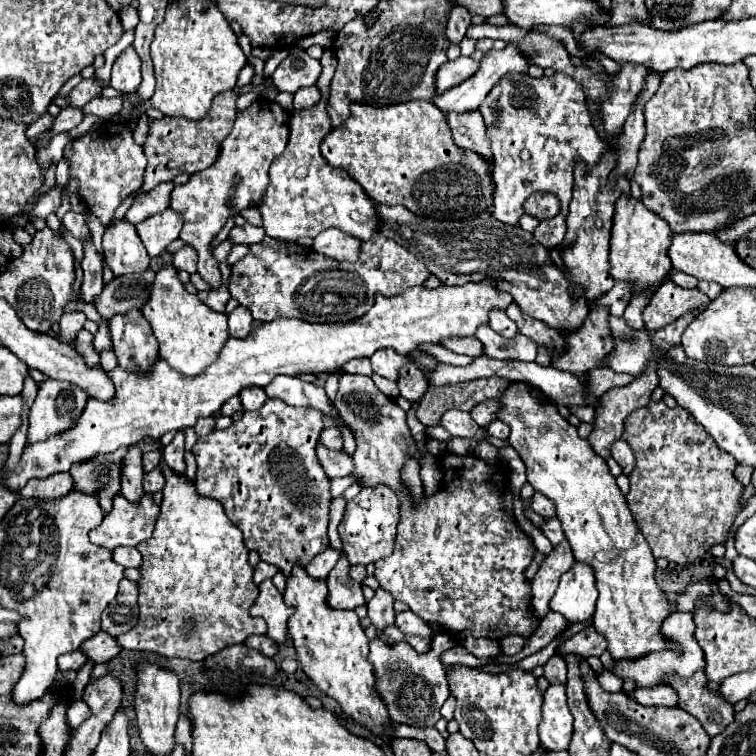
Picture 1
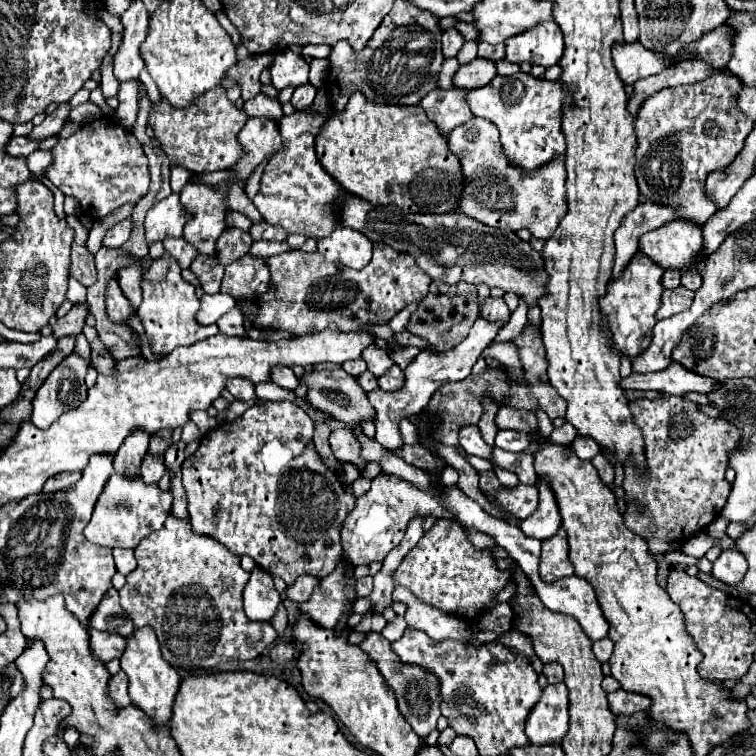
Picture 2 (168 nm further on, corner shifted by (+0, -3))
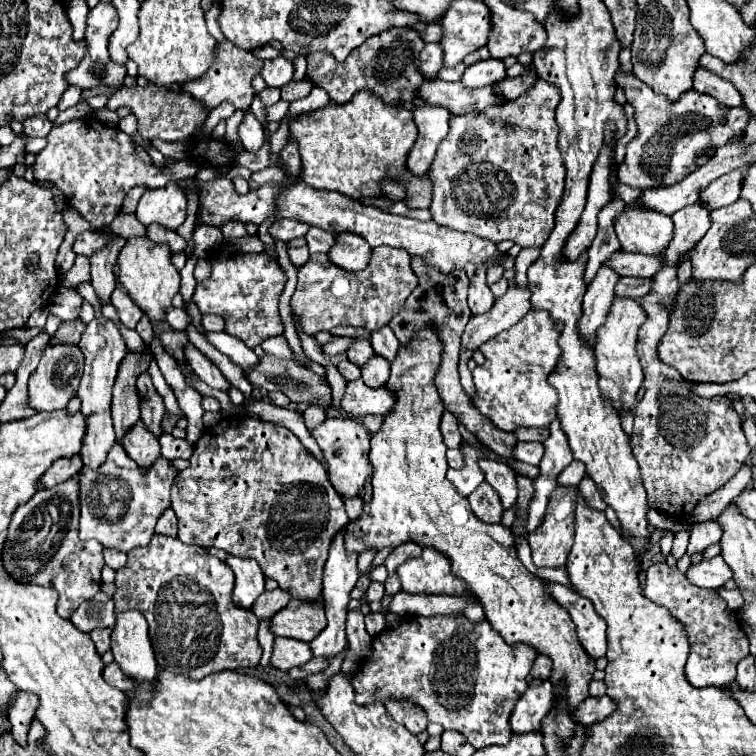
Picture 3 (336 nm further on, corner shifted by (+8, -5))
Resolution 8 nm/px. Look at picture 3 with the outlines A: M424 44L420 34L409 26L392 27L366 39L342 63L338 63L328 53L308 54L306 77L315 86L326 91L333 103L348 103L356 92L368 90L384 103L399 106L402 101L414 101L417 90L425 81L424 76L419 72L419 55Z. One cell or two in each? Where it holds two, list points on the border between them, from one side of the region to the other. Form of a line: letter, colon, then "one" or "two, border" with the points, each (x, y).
A: one

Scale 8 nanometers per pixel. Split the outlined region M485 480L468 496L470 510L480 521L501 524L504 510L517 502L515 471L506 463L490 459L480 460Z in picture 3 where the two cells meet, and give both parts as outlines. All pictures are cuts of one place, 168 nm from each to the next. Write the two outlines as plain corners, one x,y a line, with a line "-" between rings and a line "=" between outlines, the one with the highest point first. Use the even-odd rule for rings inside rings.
490,459
480,460
479,466
485,474
485,481
500,497
504,510
509,510
517,502
517,481
515,471
506,463
=
484,480
467,499
470,510
480,521
501,524
503,504
495,488
492,488
487,481

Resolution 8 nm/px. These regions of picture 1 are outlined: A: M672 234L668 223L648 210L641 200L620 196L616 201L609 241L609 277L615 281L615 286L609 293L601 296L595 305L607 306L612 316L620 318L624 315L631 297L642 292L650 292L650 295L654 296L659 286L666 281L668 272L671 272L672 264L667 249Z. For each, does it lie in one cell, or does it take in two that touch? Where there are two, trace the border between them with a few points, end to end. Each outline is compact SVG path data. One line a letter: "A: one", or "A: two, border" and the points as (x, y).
A: two, border (615, 281), (623, 280), (627, 283), (631, 296)

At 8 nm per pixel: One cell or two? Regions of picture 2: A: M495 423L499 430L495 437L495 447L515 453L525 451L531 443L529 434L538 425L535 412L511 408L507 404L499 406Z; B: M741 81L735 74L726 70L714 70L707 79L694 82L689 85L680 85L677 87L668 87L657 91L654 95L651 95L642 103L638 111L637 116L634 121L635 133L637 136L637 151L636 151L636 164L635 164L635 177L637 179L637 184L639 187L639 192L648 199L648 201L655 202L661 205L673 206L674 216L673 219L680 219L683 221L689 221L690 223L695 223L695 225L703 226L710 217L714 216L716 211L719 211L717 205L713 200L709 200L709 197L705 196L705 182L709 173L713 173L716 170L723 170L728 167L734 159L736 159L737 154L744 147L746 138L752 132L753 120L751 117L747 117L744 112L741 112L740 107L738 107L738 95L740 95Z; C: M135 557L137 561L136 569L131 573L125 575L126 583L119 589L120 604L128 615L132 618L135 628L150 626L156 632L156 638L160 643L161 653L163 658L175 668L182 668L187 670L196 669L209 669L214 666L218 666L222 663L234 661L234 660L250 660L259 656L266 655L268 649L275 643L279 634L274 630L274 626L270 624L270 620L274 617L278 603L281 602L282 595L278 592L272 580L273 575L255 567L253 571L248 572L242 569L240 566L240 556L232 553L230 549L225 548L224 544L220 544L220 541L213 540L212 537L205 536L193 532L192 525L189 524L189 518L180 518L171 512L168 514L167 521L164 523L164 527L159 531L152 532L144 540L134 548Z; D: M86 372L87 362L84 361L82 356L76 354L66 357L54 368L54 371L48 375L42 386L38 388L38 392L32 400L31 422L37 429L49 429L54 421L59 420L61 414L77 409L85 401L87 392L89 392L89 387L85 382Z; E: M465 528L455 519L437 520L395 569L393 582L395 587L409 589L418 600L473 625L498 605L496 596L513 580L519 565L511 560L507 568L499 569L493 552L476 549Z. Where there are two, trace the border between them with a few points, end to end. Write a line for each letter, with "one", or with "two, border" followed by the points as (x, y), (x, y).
A: two, border (499, 430), (501, 428), (510, 428), (528, 434)
B: one
C: two, border (251, 573), (242, 593), (243, 609), (250, 619), (260, 619), (269, 622)
D: one
E: one

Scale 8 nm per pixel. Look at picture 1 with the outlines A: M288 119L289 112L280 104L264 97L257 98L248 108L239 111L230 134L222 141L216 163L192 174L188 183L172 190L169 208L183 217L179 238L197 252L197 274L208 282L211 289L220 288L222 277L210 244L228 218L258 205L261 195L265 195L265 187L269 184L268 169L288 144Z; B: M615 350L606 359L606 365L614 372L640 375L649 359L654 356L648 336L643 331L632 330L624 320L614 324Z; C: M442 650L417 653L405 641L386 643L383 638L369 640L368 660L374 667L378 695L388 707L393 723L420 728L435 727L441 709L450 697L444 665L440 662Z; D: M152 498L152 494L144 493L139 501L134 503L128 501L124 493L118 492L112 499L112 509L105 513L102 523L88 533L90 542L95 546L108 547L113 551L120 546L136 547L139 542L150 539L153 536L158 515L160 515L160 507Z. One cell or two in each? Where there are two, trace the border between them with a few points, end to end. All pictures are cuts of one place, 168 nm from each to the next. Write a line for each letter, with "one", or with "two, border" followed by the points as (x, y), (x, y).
A: one
B: one
C: one
D: one

